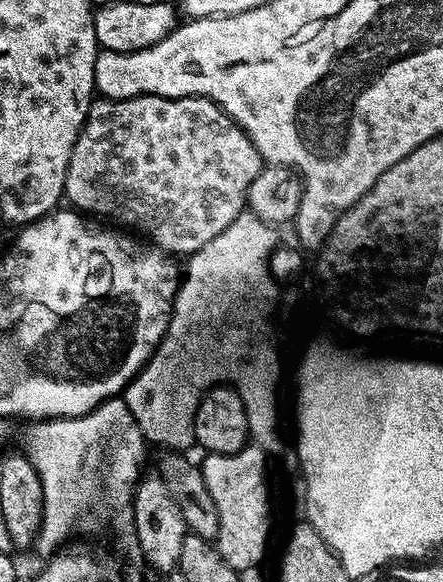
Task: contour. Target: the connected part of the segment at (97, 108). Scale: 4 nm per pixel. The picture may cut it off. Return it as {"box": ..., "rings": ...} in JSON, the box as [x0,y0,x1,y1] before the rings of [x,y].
{"box":[63,96,265,257],"rings":[[[134,96],[128,100],[99,98],[92,103],[91,109],[87,111],[83,129],[73,146],[73,154],[69,154],[69,170],[65,174],[63,194],[66,203],[71,203],[68,205],[72,209],[83,214],[94,214],[96,217],[104,216],[104,218],[99,218],[107,222],[120,220],[121,223],[128,224],[128,226],[123,225],[128,229],[140,228],[144,232],[142,235],[160,252],[174,254],[176,257],[183,255],[186,257],[192,252],[201,250],[201,246],[205,246],[205,242],[211,242],[217,234],[221,234],[221,230],[225,230],[235,218],[244,212],[249,182],[253,182],[253,178],[257,178],[257,174],[264,167],[265,162],[259,156],[257,146],[253,146],[253,142],[245,134],[245,130],[241,130],[241,126],[237,126],[237,122],[233,122],[233,118],[229,118],[229,114],[225,114],[225,110],[218,108],[212,100],[208,100],[205,96],[178,96],[175,100],[168,96]]]}

